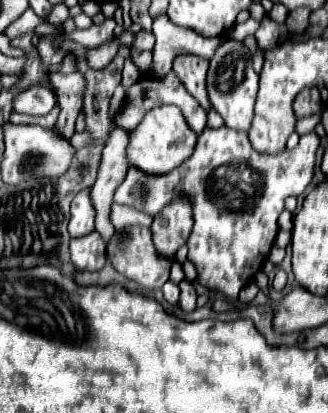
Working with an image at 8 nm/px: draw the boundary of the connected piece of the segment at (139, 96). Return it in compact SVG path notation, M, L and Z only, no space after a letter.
M168 73L166 77L162 77L160 81L156 81L156 77L150 77L144 75L138 83L134 83L128 91L126 91L126 97L124 97L124 105L118 109L118 113L112 117L116 121L116 125L124 127L124 129L130 129L136 127L136 123L140 123L140 119L144 117L144 113L156 105L176 105L180 107L180 111L184 113L188 125L200 133L204 127L206 127L206 111L200 107L200 103L196 103L196 99L192 99L192 95L188 95L188 89L180 83L180 79L176 79L174 73Z

